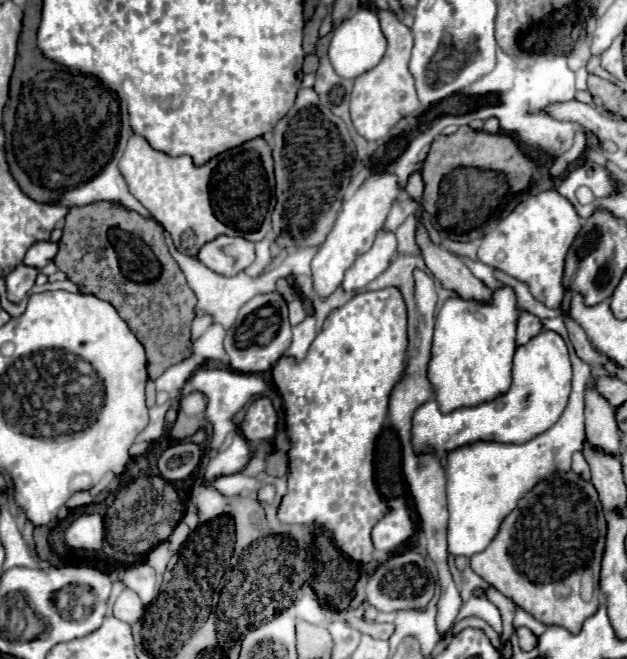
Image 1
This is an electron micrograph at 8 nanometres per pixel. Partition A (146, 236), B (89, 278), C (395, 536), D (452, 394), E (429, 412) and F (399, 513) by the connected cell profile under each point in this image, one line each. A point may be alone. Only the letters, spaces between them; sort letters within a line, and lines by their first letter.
A B
C F
D
E

